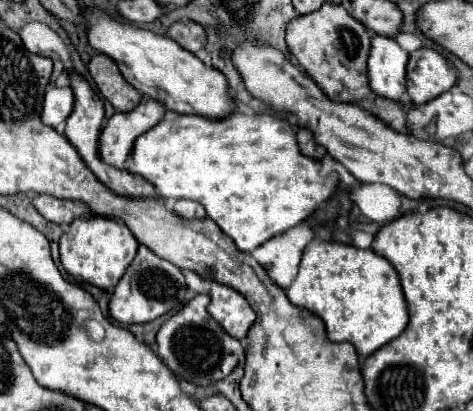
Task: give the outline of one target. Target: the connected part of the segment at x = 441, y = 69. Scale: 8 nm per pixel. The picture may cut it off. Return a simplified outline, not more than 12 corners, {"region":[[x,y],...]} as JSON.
{"region":[[418,49],[406,67],[414,105],[456,85],[446,57]]}

